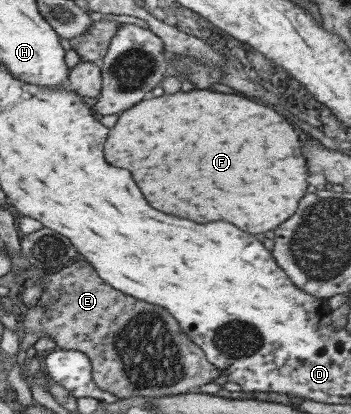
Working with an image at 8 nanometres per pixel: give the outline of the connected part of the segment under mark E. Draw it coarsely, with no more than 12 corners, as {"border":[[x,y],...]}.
{"border":[[86,259],[40,280],[23,348],[80,350],[121,398],[223,371],[163,306]]}

